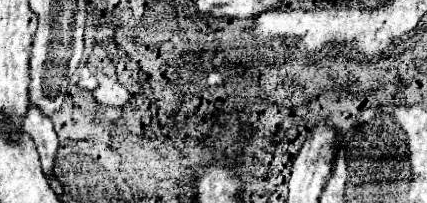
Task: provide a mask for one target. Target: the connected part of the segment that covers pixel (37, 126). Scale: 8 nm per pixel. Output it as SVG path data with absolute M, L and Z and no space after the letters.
M28 103L28 111L26 111L26 119L24 119L22 127L32 137L34 145L40 153L40 163L42 163L44 175L50 177L54 157L56 157L56 151L58 151L58 135L54 131L52 121L44 113L40 113L38 107Z

